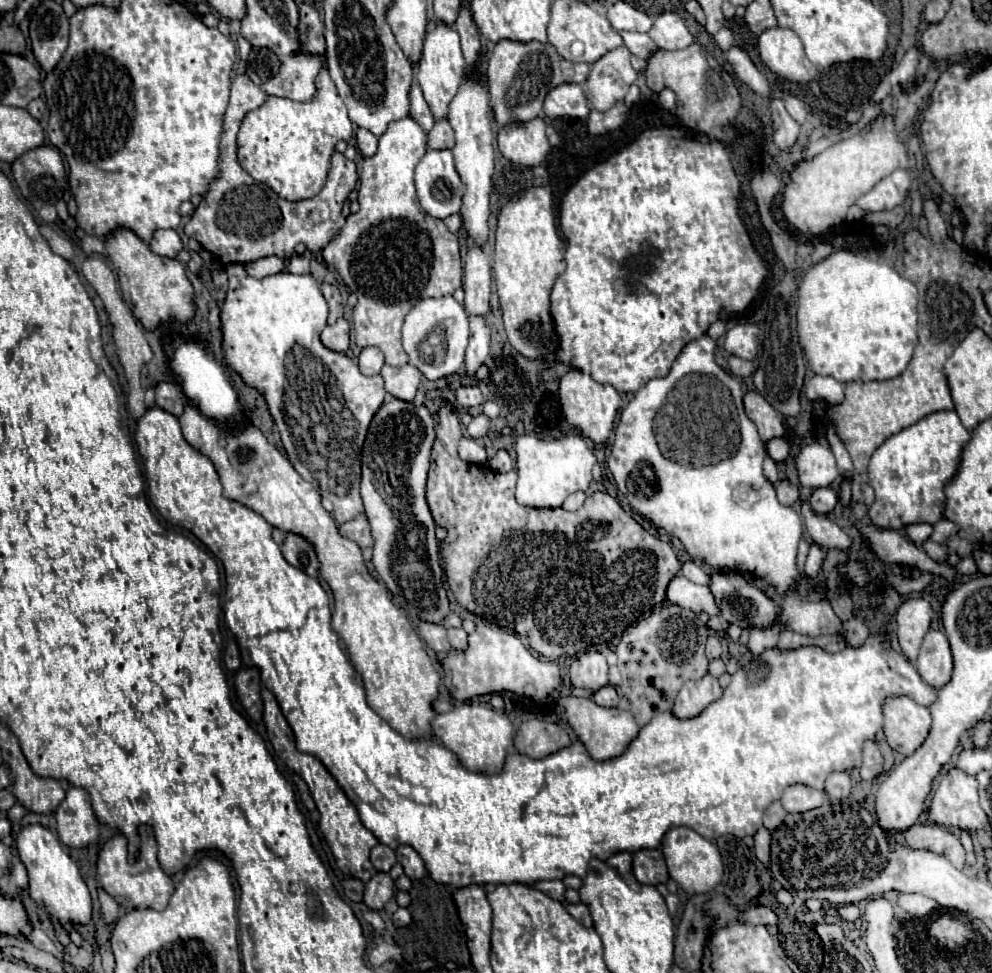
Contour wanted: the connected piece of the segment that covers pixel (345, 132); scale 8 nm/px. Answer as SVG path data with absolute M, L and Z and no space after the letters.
M326 68L318 74L318 92L314 100L306 104L298 104L292 100L282 100L272 96L262 108L248 112L242 120L242 128L238 132L238 162L242 168L256 180L272 188L280 198L286 200L302 200L310 198L320 192L322 184L326 182L328 172L328 160L334 152L334 146L338 140L350 140L352 138L352 122L348 118L346 106L328 74Z

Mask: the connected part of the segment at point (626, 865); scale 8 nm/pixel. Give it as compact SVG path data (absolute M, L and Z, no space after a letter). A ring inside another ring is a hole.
M616 852L606 862L610 864L610 868L614 868L614 870L618 870L622 874L632 870L632 856L630 856L630 852Z

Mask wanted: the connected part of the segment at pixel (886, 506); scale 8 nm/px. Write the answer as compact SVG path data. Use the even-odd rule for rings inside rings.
M934 412L916 424L890 436L870 458L868 474L876 500L868 510L870 520L878 528L900 530L906 524L936 524L944 508L944 484L954 476L962 446L970 440L970 432L962 426L956 412Z

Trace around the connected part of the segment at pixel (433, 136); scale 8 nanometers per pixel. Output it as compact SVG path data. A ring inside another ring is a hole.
M436 122L434 128L430 130L430 140L428 146L432 150L452 150L454 148L454 130L448 122Z

